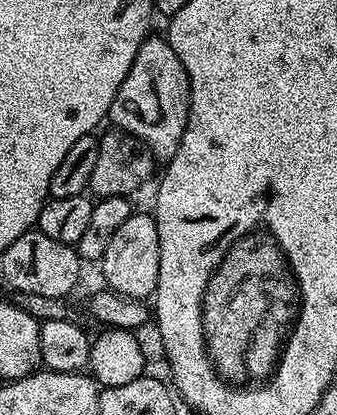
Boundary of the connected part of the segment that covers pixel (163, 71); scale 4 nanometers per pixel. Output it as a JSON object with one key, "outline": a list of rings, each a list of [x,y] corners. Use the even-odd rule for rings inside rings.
{"outline":[[[148,36],[133,60],[129,76],[125,76],[113,100],[110,125],[142,142],[150,150],[152,158],[169,160],[177,152],[185,132],[190,107],[191,77],[185,72],[185,64],[177,60],[177,52],[173,52],[166,37]]]}

